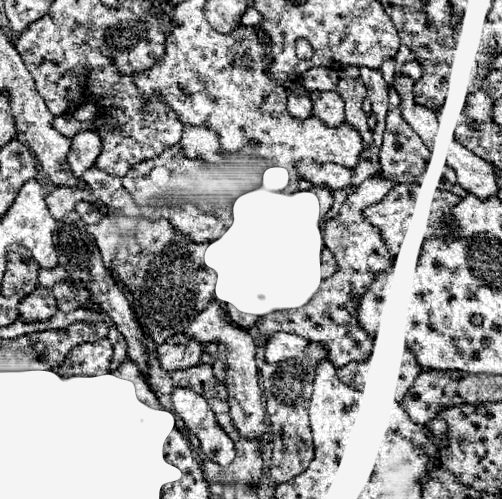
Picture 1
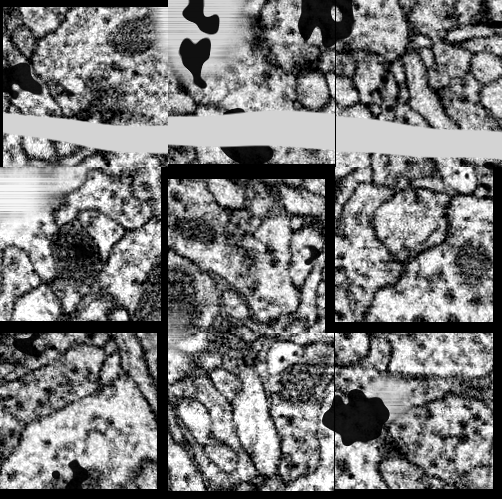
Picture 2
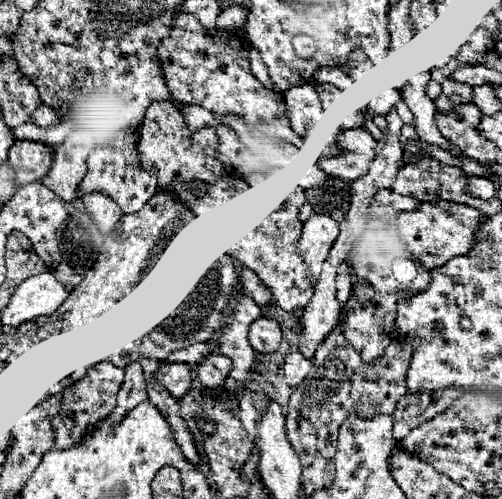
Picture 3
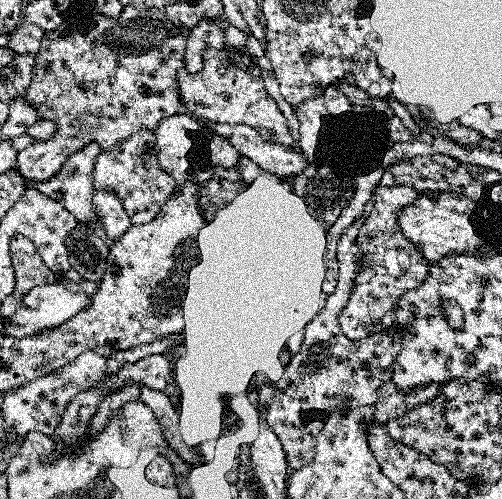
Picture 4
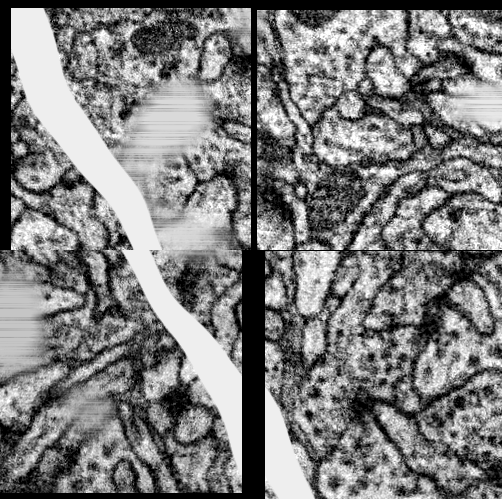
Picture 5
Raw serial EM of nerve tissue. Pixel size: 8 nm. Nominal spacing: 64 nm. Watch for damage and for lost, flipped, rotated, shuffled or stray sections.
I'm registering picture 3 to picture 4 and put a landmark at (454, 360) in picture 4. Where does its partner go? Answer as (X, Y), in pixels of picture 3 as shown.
(462, 369)

